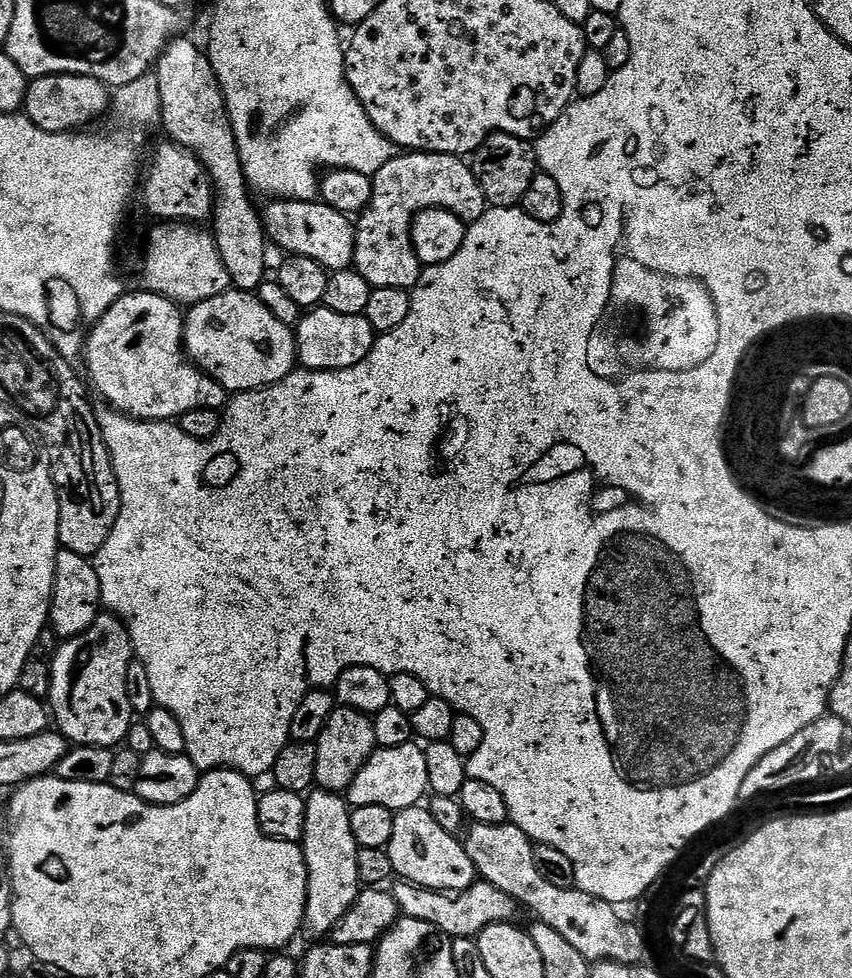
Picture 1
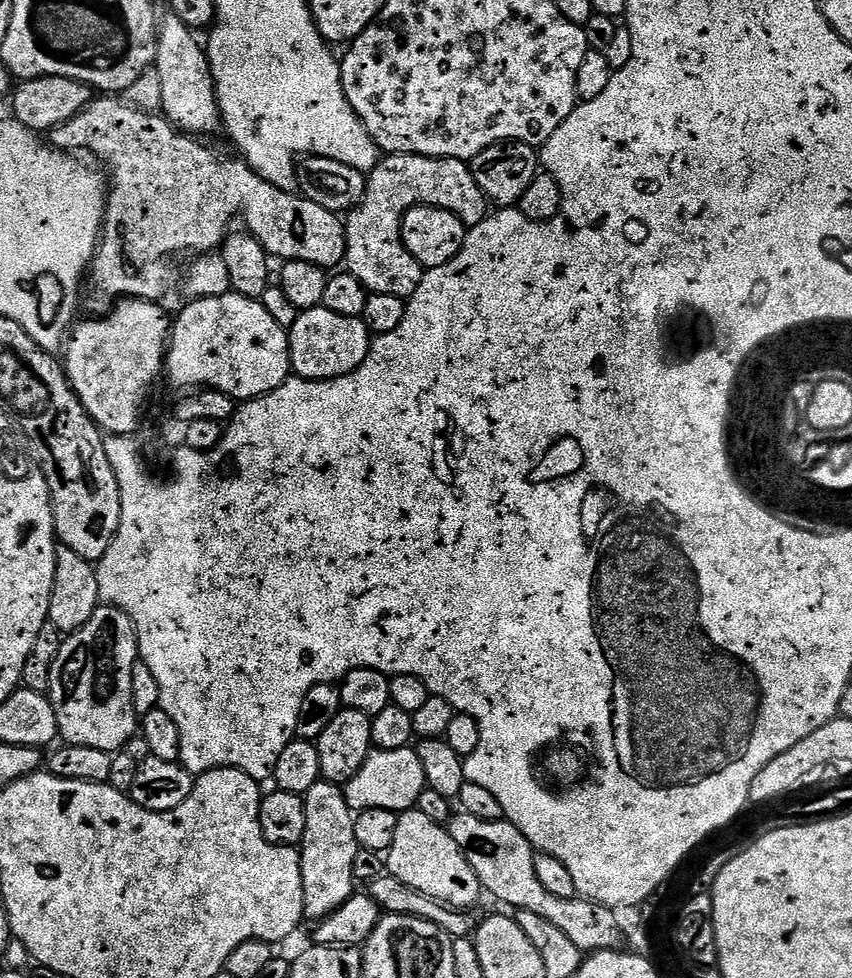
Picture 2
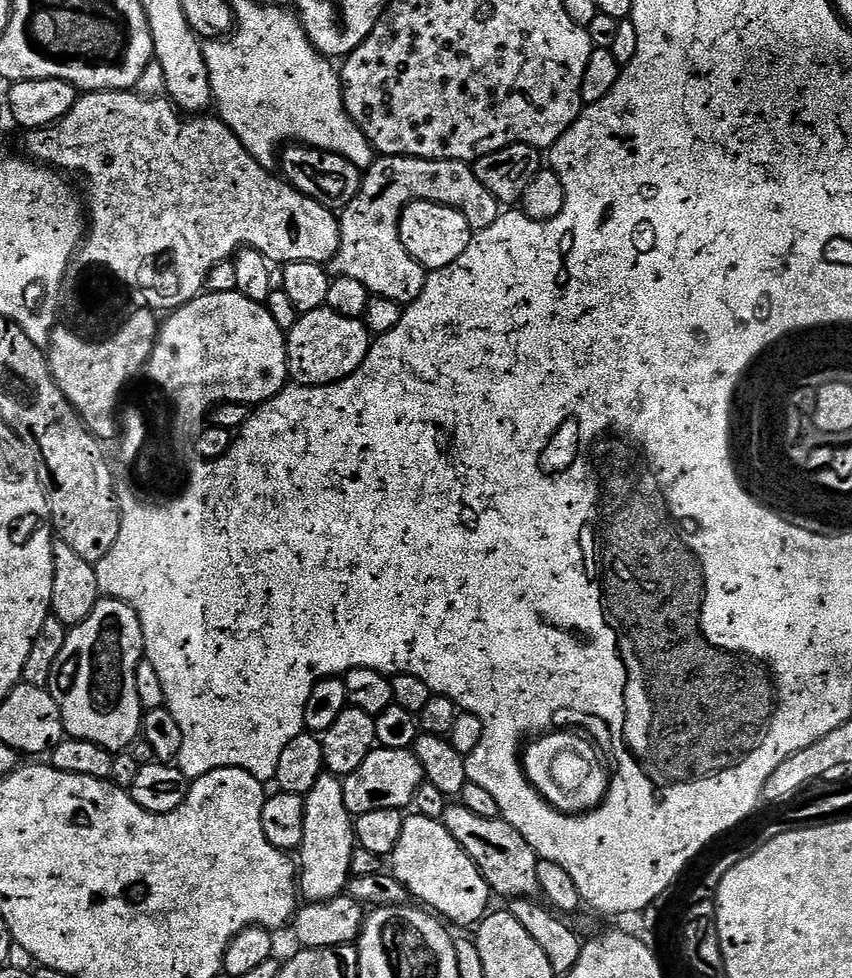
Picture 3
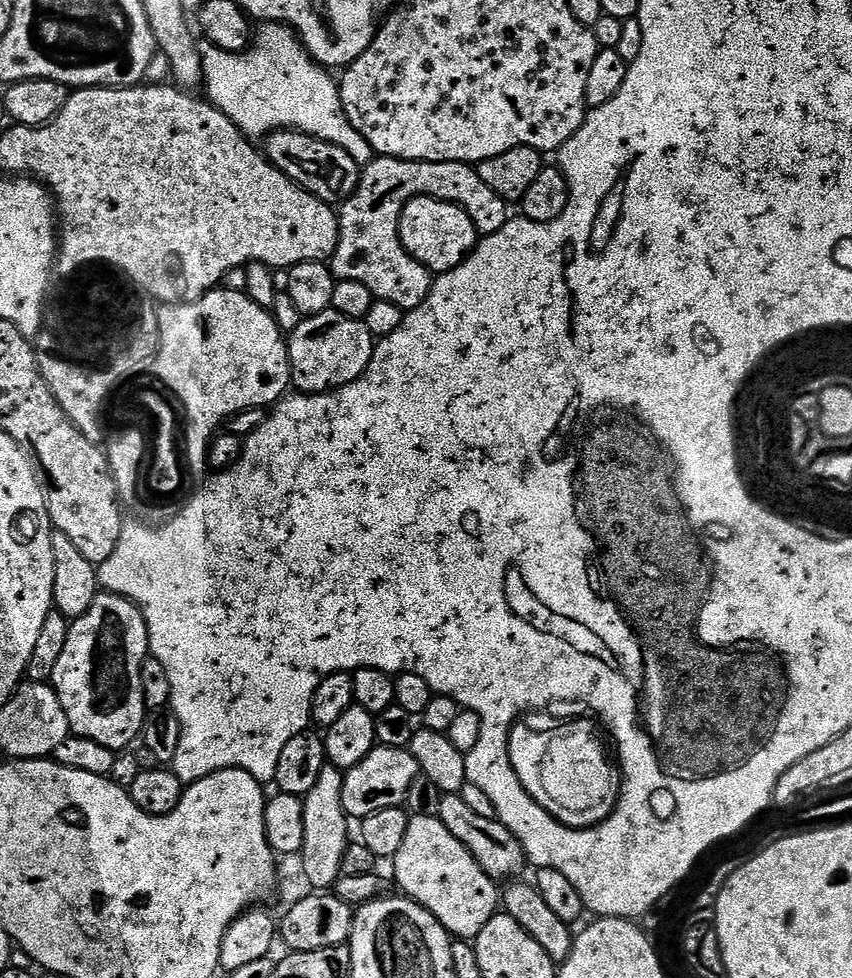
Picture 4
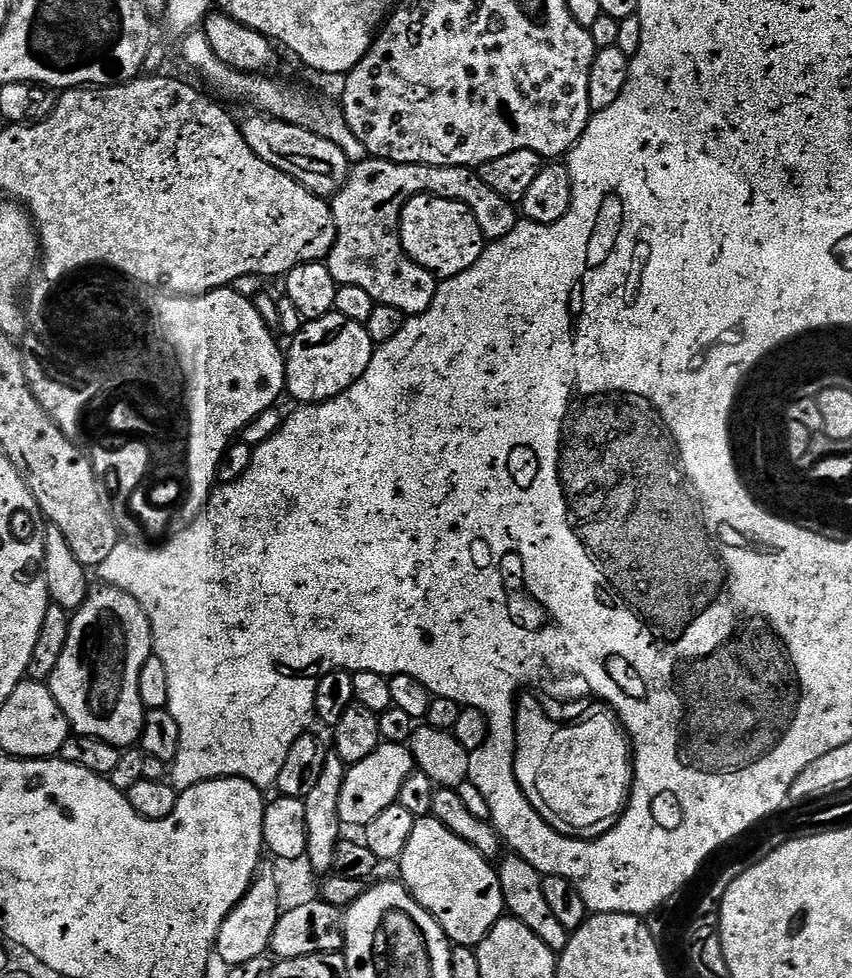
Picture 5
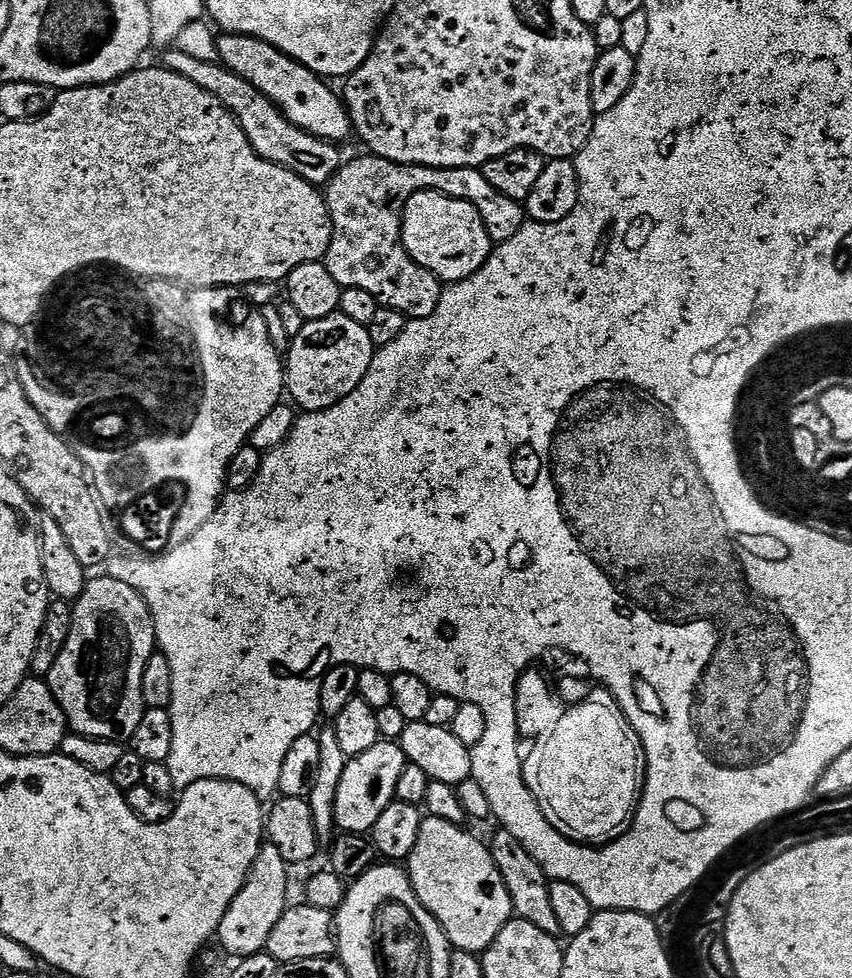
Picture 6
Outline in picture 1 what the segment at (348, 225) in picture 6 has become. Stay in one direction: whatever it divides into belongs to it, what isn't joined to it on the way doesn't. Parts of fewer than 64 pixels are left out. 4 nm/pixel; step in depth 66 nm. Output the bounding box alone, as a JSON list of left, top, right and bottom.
[354,152,490,290]

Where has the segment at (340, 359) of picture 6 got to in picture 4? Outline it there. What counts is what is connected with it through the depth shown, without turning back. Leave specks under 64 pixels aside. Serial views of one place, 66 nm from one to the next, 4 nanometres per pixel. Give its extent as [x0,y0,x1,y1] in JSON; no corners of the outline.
[286,311,374,394]

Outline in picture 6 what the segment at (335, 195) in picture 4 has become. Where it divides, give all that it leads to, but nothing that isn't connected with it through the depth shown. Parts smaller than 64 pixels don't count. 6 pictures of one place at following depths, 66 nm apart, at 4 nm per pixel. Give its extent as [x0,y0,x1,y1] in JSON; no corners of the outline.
[162,50,342,186]

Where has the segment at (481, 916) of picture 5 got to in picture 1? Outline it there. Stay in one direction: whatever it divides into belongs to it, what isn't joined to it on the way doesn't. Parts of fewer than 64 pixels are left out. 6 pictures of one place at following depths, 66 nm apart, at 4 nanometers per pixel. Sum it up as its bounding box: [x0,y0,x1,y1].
[386,806,478,894]

